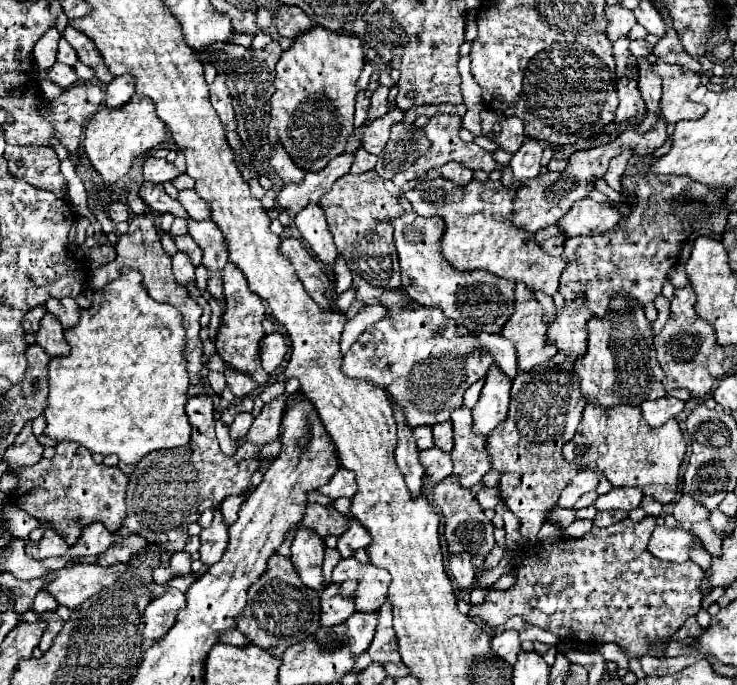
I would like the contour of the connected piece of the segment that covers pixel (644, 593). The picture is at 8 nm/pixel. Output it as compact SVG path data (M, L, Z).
M646 516L640 522L630 518L610 524L606 528L592 528L582 538L564 538L548 548L536 546L520 552L524 560L516 568L516 584L506 592L490 592L484 604L474 606L472 620L482 620L484 626L496 628L502 626L510 616L522 616L524 620L540 626L542 630L552 632L560 640L578 640L582 644L604 644L616 642L624 646L634 658L648 654L648 644L670 638L690 616L696 616L700 610L700 580L702 568L692 560L682 564L664 562L646 552L650 532L656 526L656 518Z

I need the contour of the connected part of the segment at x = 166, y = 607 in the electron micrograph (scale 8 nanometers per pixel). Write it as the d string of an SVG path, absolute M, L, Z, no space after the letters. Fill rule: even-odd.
M168 586L166 592L158 598L154 598L148 608L146 608L146 614L144 614L144 638L146 640L160 640L174 624L176 620L176 612L180 608L184 608L186 600L184 600L184 592Z

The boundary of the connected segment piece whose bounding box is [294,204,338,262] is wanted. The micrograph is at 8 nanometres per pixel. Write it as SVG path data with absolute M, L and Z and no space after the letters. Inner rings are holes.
M308 204L302 208L296 218L294 226L298 228L302 240L308 244L308 248L316 254L318 260L322 262L334 262L336 260L336 246L332 242L332 234L326 226L324 212L318 204Z

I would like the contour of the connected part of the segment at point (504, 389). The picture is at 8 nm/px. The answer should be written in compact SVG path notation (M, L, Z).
M490 366L490 372L486 376L486 384L480 392L478 404L472 408L472 430L482 436L490 436L490 432L504 422L508 414L508 402L510 402L510 378L498 368Z

